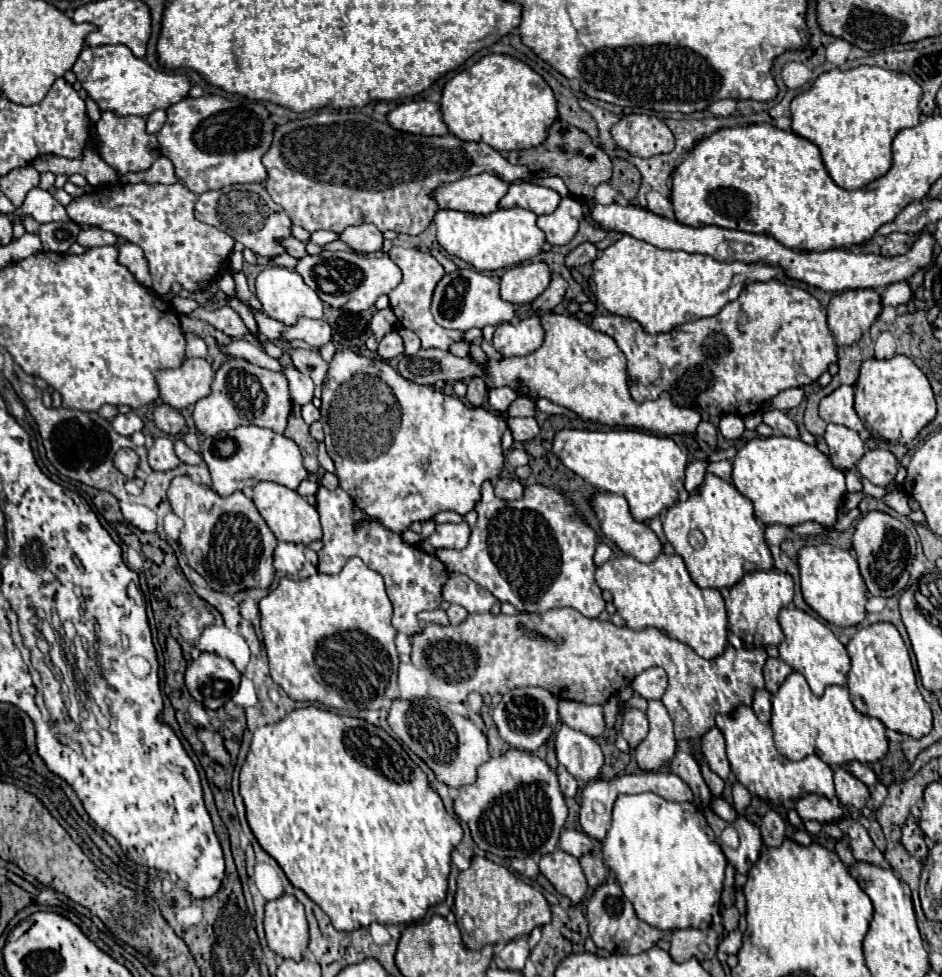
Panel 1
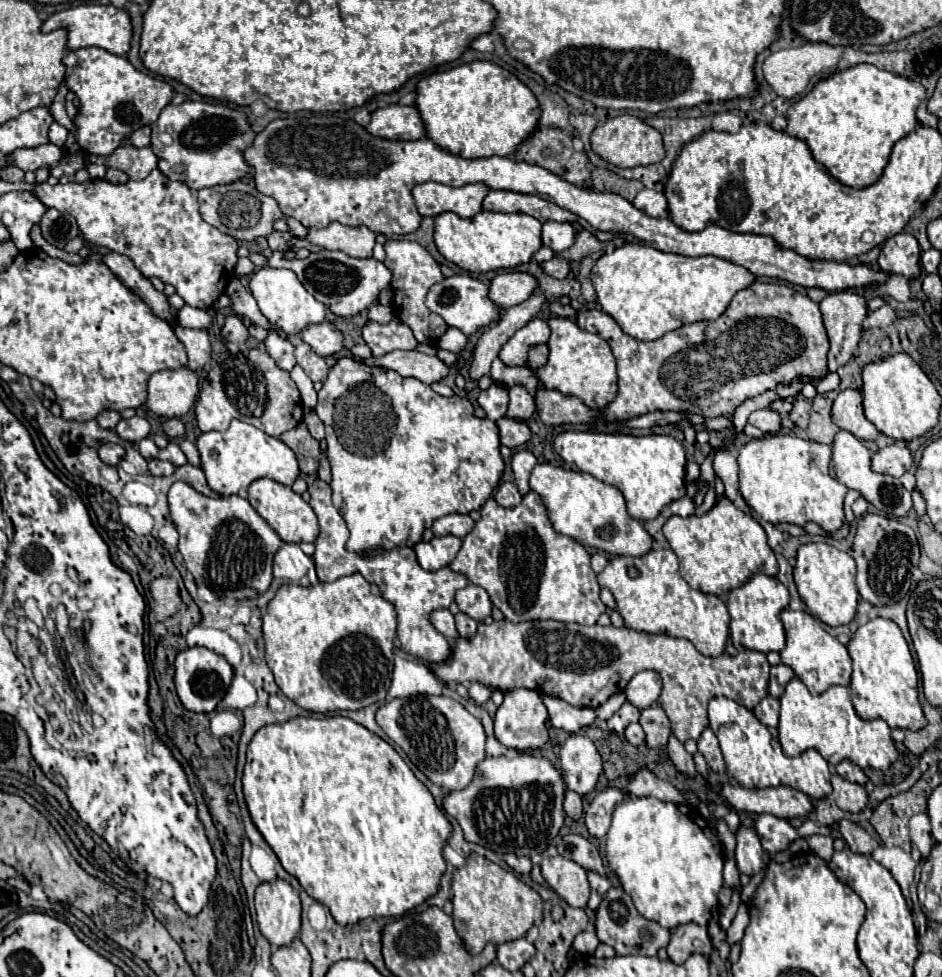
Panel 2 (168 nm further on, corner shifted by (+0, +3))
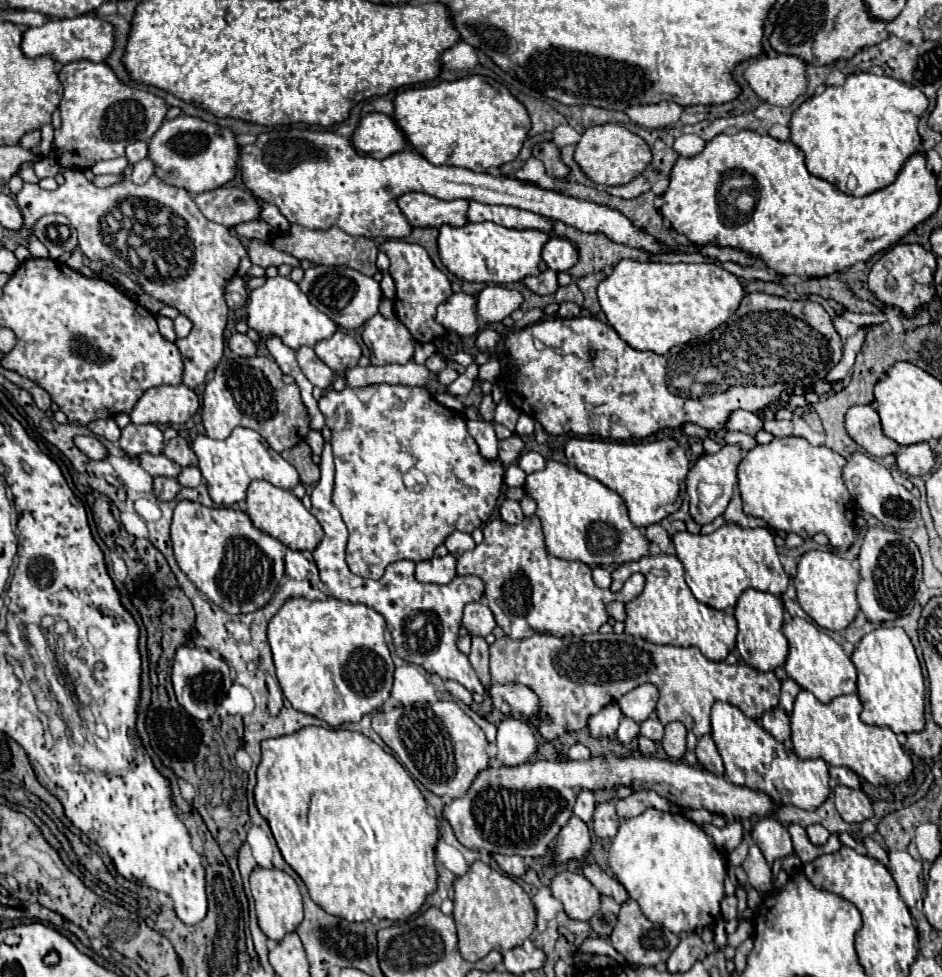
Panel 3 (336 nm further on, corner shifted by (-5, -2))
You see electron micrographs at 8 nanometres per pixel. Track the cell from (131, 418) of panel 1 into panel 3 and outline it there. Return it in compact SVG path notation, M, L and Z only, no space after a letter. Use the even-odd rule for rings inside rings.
M129 424L121 430L119 444L129 456L139 456L141 452L159 454L163 450L163 432L155 424Z

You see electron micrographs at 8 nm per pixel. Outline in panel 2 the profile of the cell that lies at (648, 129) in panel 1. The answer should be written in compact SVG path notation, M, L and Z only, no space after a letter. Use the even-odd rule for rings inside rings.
M620 115L620 117L608 119L602 125L596 125L596 129L590 135L590 143L592 143L592 151L596 155L600 155L604 161L608 161L616 167L622 167L622 169L660 163L664 159L662 135L632 115Z

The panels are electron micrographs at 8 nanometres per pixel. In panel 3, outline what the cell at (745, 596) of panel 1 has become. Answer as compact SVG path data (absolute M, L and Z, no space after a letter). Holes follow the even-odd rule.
M755 588L745 590L737 604L735 604L735 618L739 622L739 634L737 634L737 650L741 658L757 668L757 670L775 670L777 666L783 666L787 658L787 638L783 636L783 600L781 596L775 596L771 592L761 592Z

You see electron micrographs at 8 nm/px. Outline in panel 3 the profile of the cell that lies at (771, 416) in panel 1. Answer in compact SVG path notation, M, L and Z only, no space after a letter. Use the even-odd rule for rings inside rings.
M737 410L729 418L729 428L727 430L737 430L737 432L745 432L745 434L755 436L759 430L763 430L763 420L753 412Z

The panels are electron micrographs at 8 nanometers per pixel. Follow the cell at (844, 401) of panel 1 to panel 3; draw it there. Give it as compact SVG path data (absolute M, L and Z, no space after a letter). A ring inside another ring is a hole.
M859 404L847 410L845 430L865 452L873 456L887 456L897 450L897 442L883 436L879 416L871 404Z

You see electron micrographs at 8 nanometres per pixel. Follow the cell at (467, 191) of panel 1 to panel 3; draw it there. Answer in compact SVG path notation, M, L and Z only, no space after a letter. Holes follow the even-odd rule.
M409 192L397 200L401 212L407 216L411 226L433 226L439 228L443 224L465 226L467 224L467 208L469 200L439 200L425 192Z

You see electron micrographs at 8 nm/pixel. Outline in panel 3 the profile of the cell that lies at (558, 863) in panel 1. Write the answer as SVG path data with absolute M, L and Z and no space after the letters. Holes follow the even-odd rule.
M563 870L551 880L551 892L557 900L563 902L569 918L589 920L599 908L597 888L585 880L585 876Z

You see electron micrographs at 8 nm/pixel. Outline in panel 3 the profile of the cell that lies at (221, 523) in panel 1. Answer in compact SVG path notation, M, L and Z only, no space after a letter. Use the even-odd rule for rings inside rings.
M181 500L173 512L171 542L179 568L197 590L229 614L253 612L265 606L285 574L283 556L287 546L257 530L243 510L207 508L199 502Z

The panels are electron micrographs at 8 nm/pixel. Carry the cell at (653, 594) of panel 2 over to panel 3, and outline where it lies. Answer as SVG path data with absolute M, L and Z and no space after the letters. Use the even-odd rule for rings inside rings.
M645 556L637 562L625 562L613 570L613 584L611 590L619 592L625 580L633 574L645 574L645 590L631 602L625 604L625 634L641 636L653 644L671 644L671 646L695 646L701 654L709 660L725 660L727 654L735 648L737 636L737 620L735 616L727 614L725 610L715 610L707 604L701 604L691 594L689 586L685 584L685 570L677 556Z

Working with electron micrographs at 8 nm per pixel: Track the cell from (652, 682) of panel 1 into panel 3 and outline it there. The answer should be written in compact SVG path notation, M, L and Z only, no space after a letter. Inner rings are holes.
M647 682L627 692L617 704L621 706L623 716L633 718L635 722L643 722L655 712L657 700L659 700L659 690Z

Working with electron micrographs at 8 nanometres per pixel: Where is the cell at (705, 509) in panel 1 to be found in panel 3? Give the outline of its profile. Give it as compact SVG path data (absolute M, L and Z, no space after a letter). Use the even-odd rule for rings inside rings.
M725 522L719 530L711 534L691 534L677 532L671 538L677 558L685 566L685 582L693 596L717 610L727 610L735 606L737 598L747 590L763 590L775 596L787 590L789 576L779 562L779 554L773 536L765 528L741 528L733 522Z

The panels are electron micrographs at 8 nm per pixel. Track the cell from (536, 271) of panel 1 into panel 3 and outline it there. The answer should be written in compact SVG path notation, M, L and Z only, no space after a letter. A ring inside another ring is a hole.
M491 284L477 296L477 314L487 322L501 322L503 318L519 310L523 300L525 298L519 290Z

